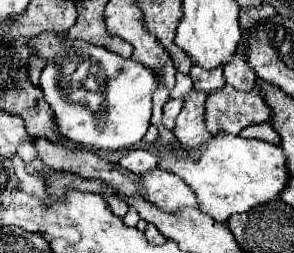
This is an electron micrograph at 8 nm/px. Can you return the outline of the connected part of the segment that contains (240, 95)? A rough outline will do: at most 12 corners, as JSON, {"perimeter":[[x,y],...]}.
{"perimeter":[[226,88],[206,98],[206,126],[212,134],[236,136],[268,120],[258,88]]}

